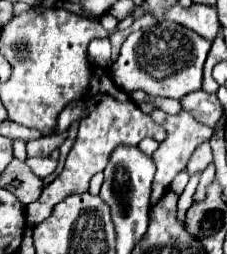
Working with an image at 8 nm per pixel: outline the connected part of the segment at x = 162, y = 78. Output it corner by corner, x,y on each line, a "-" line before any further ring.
161,21
153,27
131,33
123,43
121,55
111,65
109,73
113,83
127,93
141,89
149,95
181,99
183,95
201,89
203,63
209,53
209,47
211,43
195,31
173,21

